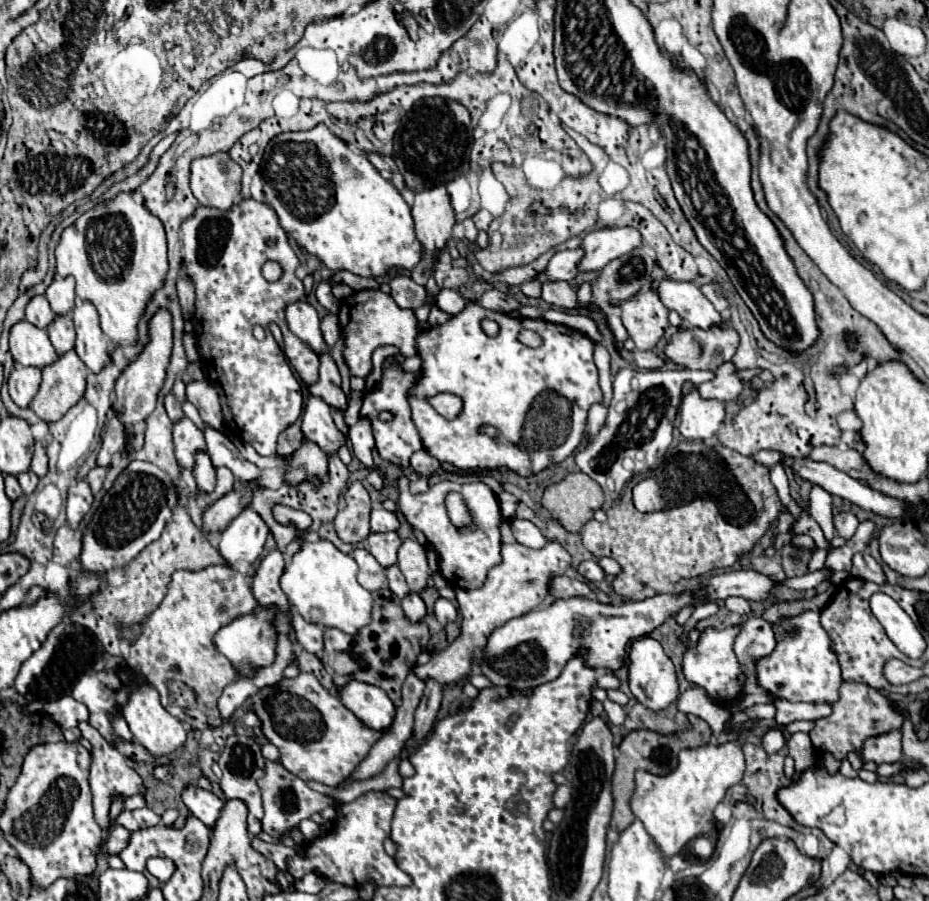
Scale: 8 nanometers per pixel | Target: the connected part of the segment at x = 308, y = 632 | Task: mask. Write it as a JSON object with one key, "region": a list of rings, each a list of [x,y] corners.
{"region":[[[293,612],[293,630],[295,630],[299,644],[305,650],[309,650],[313,654],[319,654],[323,650],[323,628],[321,626],[305,622],[305,618],[301,618],[301,614]]]}

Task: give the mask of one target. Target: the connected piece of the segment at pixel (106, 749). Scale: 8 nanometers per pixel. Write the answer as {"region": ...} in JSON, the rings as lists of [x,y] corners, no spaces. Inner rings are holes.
{"region":[[[79,722],[77,728],[81,730],[81,736],[87,738],[91,742],[91,792],[93,792],[93,812],[95,812],[95,820],[99,822],[101,830],[107,830],[109,818],[109,802],[113,794],[123,794],[123,796],[133,796],[133,794],[143,794],[143,786],[141,786],[141,778],[129,768],[129,762],[125,756],[121,756],[113,746],[109,746],[109,742],[105,742],[105,738],[101,738],[101,734],[97,730],[93,730],[93,726],[89,726],[89,722]]]}

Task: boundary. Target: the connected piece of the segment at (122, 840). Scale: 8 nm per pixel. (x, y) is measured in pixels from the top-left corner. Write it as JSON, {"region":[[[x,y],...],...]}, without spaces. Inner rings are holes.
{"region":[[[123,826],[113,828],[113,832],[107,838],[107,852],[109,854],[119,854],[127,846],[129,836],[131,836],[131,832],[127,828],[123,828]]]}

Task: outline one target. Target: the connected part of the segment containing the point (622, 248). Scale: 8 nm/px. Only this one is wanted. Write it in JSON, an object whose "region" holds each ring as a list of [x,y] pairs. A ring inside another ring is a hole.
{"region":[[[625,226],[625,228],[603,228],[589,232],[583,238],[583,250],[585,256],[579,264],[581,272],[591,272],[591,270],[601,270],[607,266],[611,260],[621,258],[629,254],[631,250],[641,246],[641,234],[637,230]]]}

